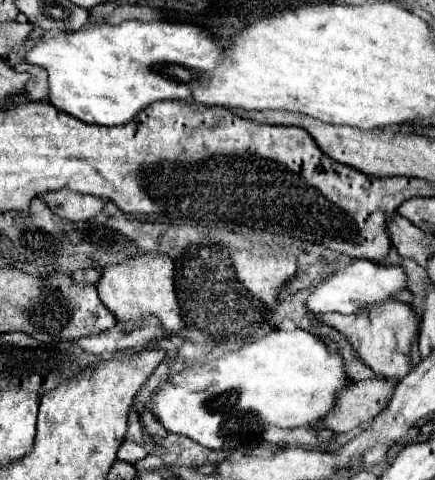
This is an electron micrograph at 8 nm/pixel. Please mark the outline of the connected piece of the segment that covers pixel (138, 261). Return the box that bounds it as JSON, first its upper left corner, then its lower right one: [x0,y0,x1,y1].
[96,253,184,333]

